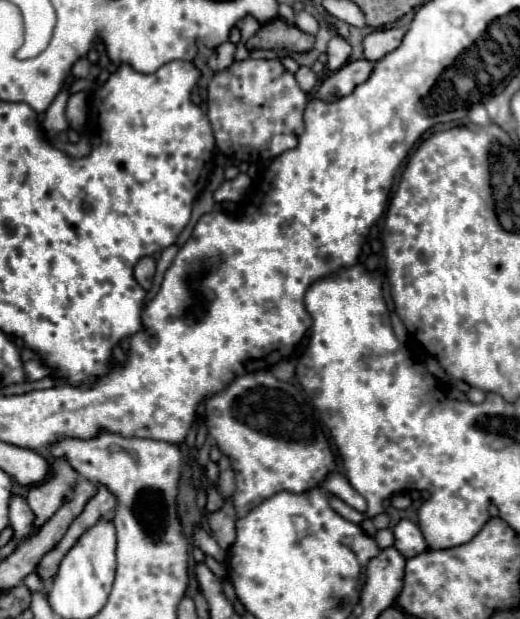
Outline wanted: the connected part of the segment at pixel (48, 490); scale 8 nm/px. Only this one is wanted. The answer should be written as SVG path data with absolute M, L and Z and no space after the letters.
M56 460L52 468L52 476L30 488L28 494L28 506L34 512L34 530L40 530L46 520L52 518L52 514L62 506L62 500L66 498L68 490L76 486L78 474L68 466L66 460Z

